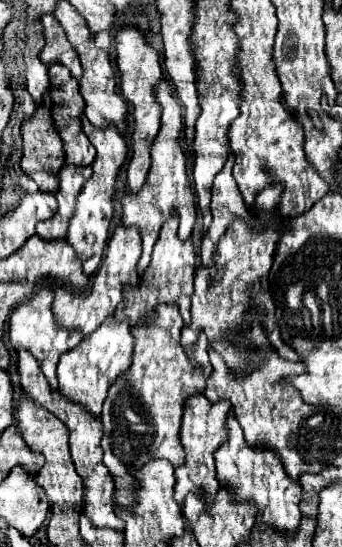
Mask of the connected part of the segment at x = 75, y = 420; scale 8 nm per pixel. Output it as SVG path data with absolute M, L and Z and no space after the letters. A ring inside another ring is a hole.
M24 349L20 351L20 359L18 359L18 373L20 373L20 383L22 383L22 391L34 399L34 403L38 403L40 407L48 409L52 415L56 415L60 421L64 421L64 425L70 431L70 455L72 461L76 465L76 473L82 475L84 479L84 505L82 505L82 513L90 519L90 523L94 527L110 527L110 529L118 529L124 531L124 521L116 515L114 511L114 503L112 503L112 491L114 491L114 477L110 475L108 467L102 463L102 447L100 447L100 437L102 437L102 423L100 419L94 419L90 413L86 413L80 405L74 405L70 399L62 397L58 391L52 391L46 377L40 373L40 365L36 363L36 359L30 353L24 353Z

